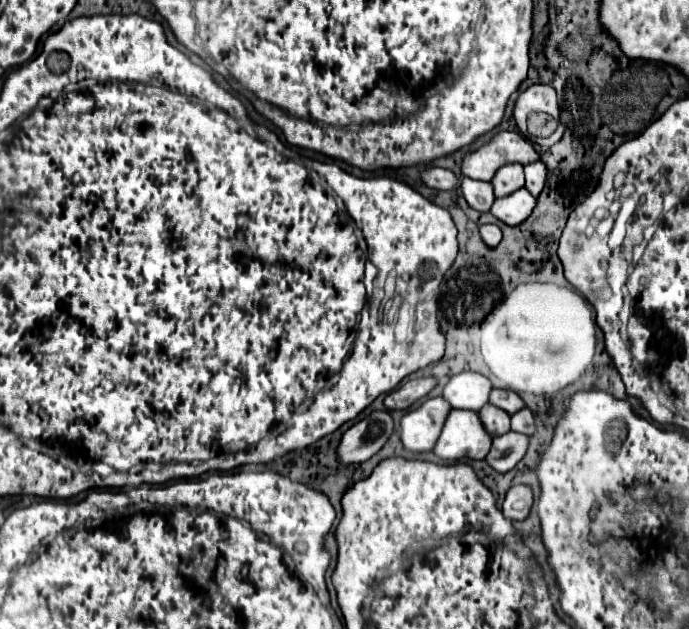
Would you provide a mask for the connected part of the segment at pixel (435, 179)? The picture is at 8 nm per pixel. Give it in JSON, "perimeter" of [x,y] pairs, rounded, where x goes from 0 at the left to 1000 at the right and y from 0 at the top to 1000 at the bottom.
{"perimeter":[[[618,266],[615,272],[610,272],[610,281],[612,288],[627,297],[627,300],[659,300],[665,294],[665,285],[656,272],[650,269],[642,269],[642,266]]]}

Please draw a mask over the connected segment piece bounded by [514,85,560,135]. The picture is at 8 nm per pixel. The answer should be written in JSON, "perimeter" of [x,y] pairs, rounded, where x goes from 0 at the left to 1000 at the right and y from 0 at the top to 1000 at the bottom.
{"perimeter":[[[769,135],[763,145],[758,145],[746,164],[746,192],[758,215],[763,215],[763,186],[772,176],[790,176],[810,189],[810,157],[807,145],[798,135]]]}

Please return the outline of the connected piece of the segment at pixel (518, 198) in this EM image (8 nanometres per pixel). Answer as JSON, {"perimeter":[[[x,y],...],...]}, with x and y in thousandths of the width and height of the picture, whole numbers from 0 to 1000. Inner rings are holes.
{"perimeter":[[[752,300],[734,313],[726,313],[726,316],[717,316],[717,326],[711,332],[711,339],[731,351],[734,358],[755,358],[769,339],[772,339],[772,329],[778,326],[778,313],[772,313],[763,300]]]}

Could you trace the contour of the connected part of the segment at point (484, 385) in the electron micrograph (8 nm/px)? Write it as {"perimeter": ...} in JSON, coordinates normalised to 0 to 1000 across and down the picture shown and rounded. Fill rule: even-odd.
{"perimeter":[[[673,590],[647,609],[642,634],[647,634],[659,650],[685,650],[694,653],[708,641],[708,625],[714,622],[711,606],[688,590]]]}

